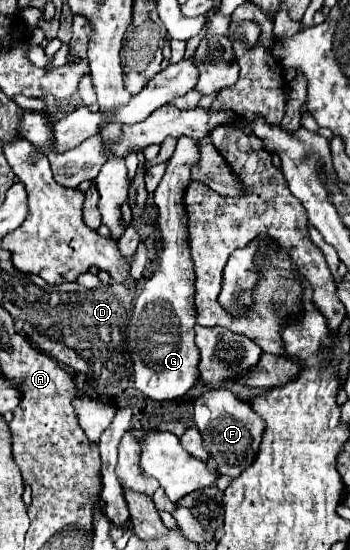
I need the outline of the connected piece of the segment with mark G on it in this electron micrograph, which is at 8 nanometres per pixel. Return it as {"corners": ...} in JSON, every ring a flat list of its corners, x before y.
{"corners":[[181,135,171,159,167,161,167,171,153,193,159,209,157,221,161,231,159,269,147,279,141,295,137,297,133,319,127,329,127,345,135,369,135,387,143,395,157,401,181,399,199,377,199,351,193,341,193,261,189,251,187,215,183,207,183,195,191,181,191,169,199,163,199,157,199,141,189,135]]}

